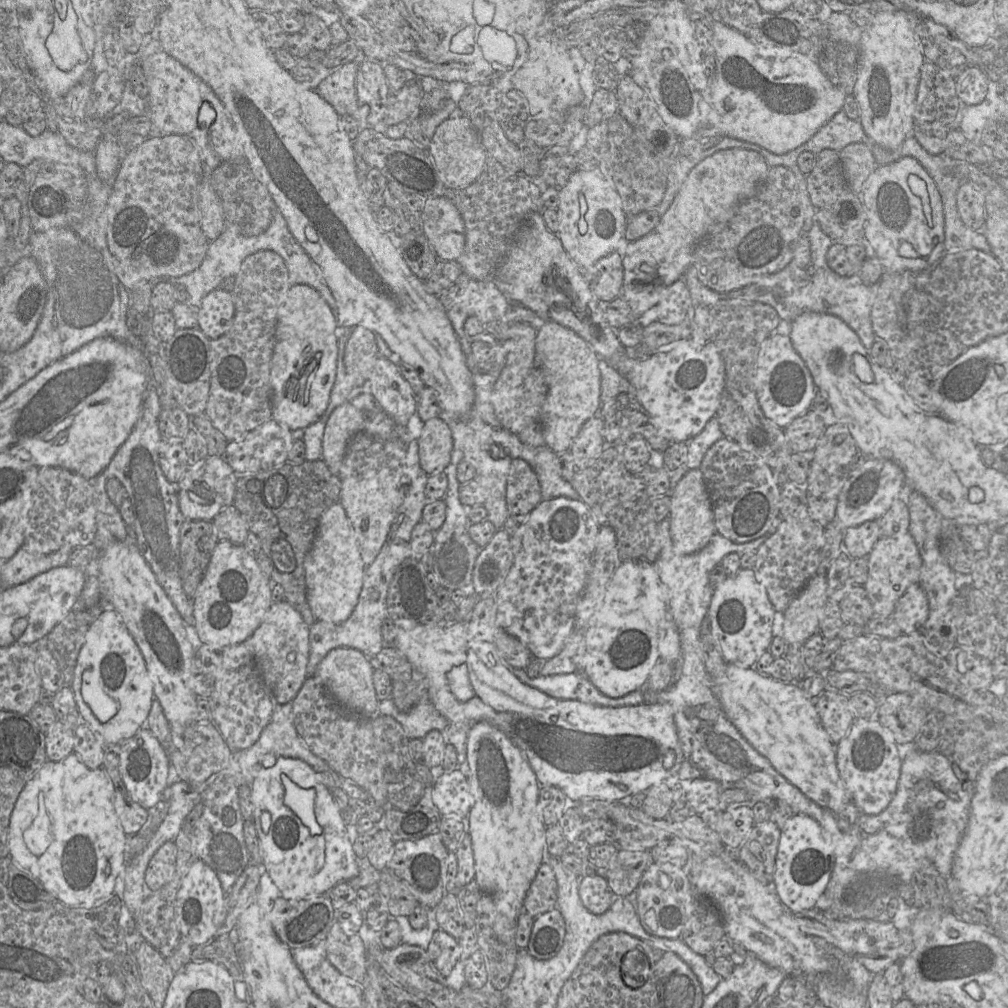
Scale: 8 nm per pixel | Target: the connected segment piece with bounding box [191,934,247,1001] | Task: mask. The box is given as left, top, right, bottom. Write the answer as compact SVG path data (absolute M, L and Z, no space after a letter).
M228 934L216 936L206 944L195 946L191 953L191 961L212 961L223 965L235 981L235 995L241 1001L247 999L247 984L236 945Z

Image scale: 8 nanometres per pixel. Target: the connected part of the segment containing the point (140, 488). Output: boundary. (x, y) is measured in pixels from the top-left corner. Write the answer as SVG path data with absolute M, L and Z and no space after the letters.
M149 383L137 423L102 472L107 479L118 479L125 488L134 514L136 545L185 624L194 626L192 599L186 595L180 576L179 538L185 518L179 509L176 484L167 480L158 461L162 439L158 429L161 409L158 394Z

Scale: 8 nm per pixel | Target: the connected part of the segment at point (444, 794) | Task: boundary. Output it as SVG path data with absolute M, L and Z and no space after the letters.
M444 770L432 785L432 800L442 816L465 817L472 805L467 777L459 770Z

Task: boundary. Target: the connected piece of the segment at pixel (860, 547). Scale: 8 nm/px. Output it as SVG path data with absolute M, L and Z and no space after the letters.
M877 520L865 521L857 526L845 529L843 550L852 559L867 558L879 538L879 522Z

